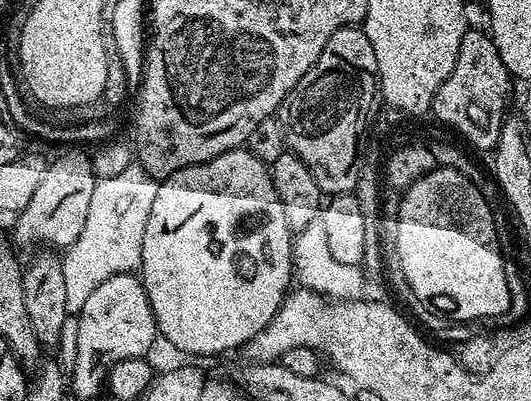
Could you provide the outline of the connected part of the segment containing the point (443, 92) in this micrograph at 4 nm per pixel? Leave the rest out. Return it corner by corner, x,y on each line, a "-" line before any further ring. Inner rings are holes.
468,29
464,33
464,41
460,41
460,53
456,53
452,73
448,73
444,85
440,85
434,95
432,115
444,126
459,131
476,150
493,152
498,144
500,129
511,110
510,83
512,77
504,61
500,61
494,40
485,30

